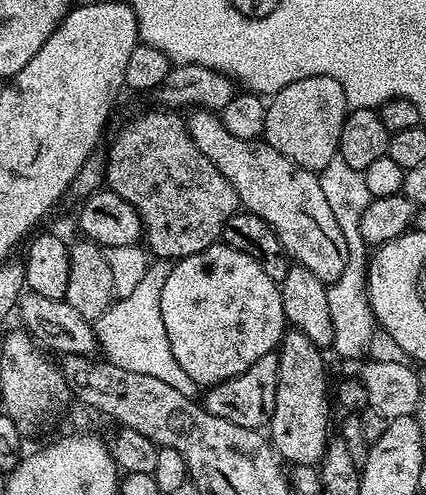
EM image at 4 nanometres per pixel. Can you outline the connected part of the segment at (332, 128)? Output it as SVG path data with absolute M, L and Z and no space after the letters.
M299 78L299 82L291 82L283 86L283 90L274 92L268 101L263 138L275 146L279 154L291 158L291 162L303 166L308 172L320 174L331 158L339 155L339 138L343 134L343 122L349 111L343 86L339 86L335 78Z

